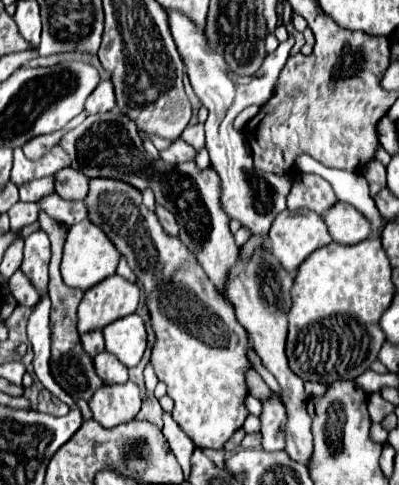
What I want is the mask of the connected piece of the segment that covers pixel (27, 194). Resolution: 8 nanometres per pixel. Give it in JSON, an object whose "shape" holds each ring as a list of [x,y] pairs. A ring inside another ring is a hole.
{"shape":[[[53,177],[33,179],[33,181],[29,181],[29,183],[25,183],[25,185],[19,187],[21,201],[37,201],[37,199],[45,197],[51,191],[53,191]]]}

